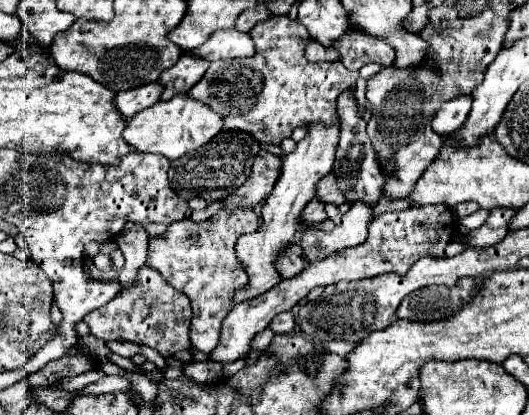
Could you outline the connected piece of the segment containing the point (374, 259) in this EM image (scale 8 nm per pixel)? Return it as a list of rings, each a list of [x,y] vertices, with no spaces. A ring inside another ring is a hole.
[[[430,205],[430,207],[410,207],[404,211],[382,213],[372,219],[372,223],[368,227],[366,243],[362,243],[358,247],[344,249],[344,251],[336,253],[334,257],[324,259],[322,263],[312,263],[306,269],[302,269],[298,275],[294,275],[290,279],[282,279],[278,285],[274,285],[264,295],[246,299],[246,303],[236,303],[236,307],[228,313],[228,317],[222,323],[222,339],[220,339],[218,347],[210,353],[210,359],[226,365],[226,363],[232,363],[232,361],[244,357],[250,351],[252,337],[256,333],[264,331],[268,327],[268,323],[278,313],[290,311],[316,285],[326,287],[326,285],[336,285],[340,281],[370,279],[374,275],[384,275],[384,273],[404,275],[422,257],[438,257],[438,259],[446,257],[444,249],[456,237],[458,237],[458,221],[450,207]]]

